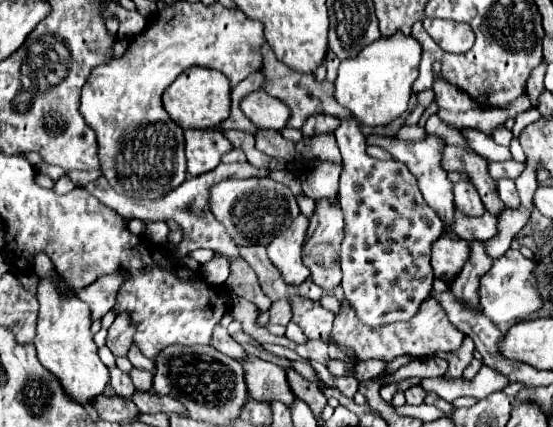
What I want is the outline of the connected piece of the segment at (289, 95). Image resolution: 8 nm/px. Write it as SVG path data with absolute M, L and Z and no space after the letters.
M268 43L262 47L262 55L264 55L264 73L266 73L266 87L264 87L264 91L266 91L268 95L272 95L272 97L282 99L282 101L292 109L292 117L290 117L290 121L288 121L288 127L300 129L302 123L304 123L312 113L326 113L326 115L334 115L334 117L338 117L338 119L350 117L350 113L348 113L342 105L338 105L338 101L334 99L334 87L332 87L328 81L318 83L312 73L292 71L290 67L286 67L282 61L276 59L276 55L274 55L274 51L270 49Z

